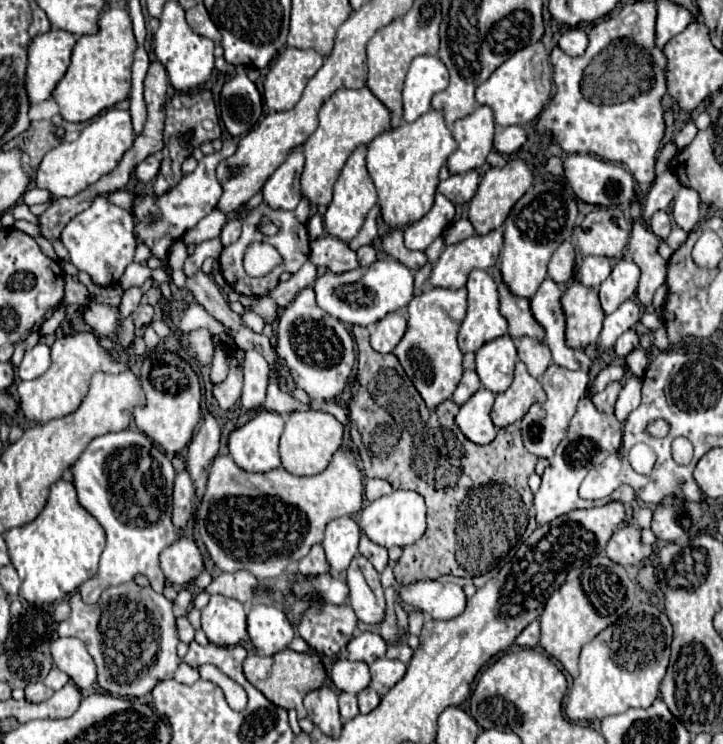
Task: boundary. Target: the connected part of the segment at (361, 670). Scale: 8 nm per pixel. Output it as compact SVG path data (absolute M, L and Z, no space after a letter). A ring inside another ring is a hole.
M338 660L330 672L332 682L338 690L348 694L358 694L370 684L370 670L364 662L352 662L352 660Z

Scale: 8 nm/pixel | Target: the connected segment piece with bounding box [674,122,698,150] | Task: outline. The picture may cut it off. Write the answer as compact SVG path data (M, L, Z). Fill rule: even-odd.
M688 122L688 124L676 134L676 138L674 138L676 148L678 148L678 150L684 150L684 148L692 142L692 138L696 136L697 132L698 128L695 126L694 122Z

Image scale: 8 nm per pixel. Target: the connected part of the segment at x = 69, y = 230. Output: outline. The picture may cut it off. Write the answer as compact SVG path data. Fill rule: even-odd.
M98 196L90 208L76 214L66 224L64 238L60 238L60 240L66 246L66 250L70 252L72 264L78 270L86 272L94 284L114 286L122 278L126 266L134 258L136 238L134 238L132 230L134 230L132 214L120 206L110 204L104 196Z

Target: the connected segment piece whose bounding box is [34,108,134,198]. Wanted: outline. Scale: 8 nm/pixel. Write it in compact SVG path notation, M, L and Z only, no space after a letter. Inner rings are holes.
M110 108L102 112L100 118L92 120L74 142L64 140L42 158L34 176L36 186L48 190L54 198L62 198L62 196L70 198L80 190L84 190L86 186L94 184L100 176L114 170L122 160L122 154L132 146L132 142L134 142L134 130L132 130L130 114L126 110Z

